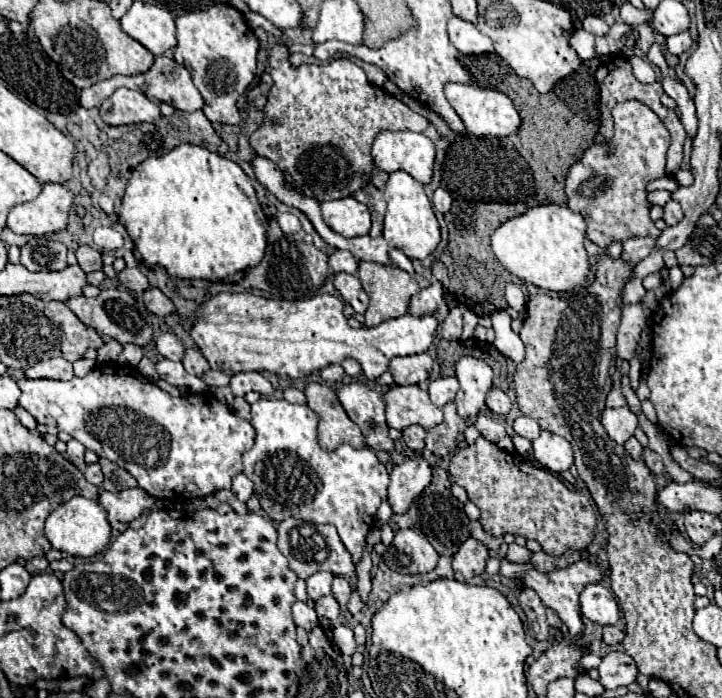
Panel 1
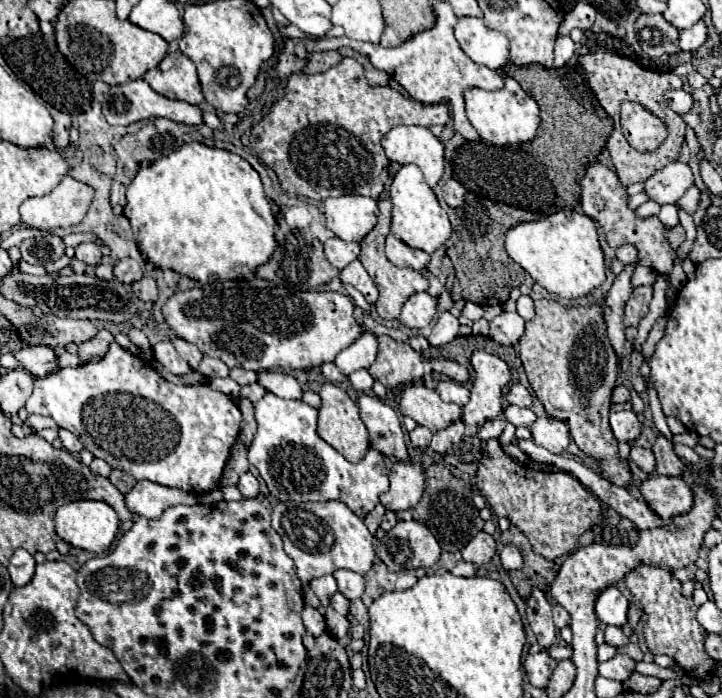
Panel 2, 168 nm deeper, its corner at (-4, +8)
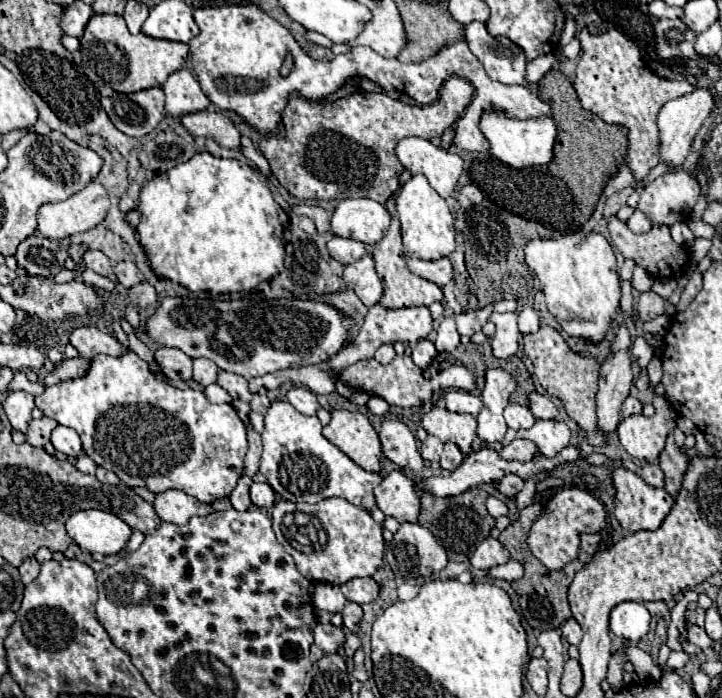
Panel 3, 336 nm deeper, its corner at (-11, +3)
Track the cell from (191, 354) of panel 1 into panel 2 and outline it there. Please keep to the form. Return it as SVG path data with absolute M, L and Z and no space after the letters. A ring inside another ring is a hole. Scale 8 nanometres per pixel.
M204 356L196 370L198 370L202 376L206 376L206 378L212 378L212 376L222 376L222 378L226 378L226 376L228 376L228 366L226 366L222 360L216 360L216 358L212 358L212 356Z

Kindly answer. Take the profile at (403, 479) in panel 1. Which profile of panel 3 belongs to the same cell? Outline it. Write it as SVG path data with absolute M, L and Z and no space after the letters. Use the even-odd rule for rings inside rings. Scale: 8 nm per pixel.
M403 471L389 473L375 489L373 489L377 507L387 515L395 517L399 523L411 521L415 523L419 517L419 495L415 493L413 479Z

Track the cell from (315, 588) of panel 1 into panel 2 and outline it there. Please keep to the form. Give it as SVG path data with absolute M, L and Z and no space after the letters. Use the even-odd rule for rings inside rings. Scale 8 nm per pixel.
M330 574L312 580L312 582L310 582L310 588L314 590L314 594L320 598L322 606L326 606L326 608L330 606L330 598L332 598L332 594L338 590L336 580L334 580L334 576L330 576Z

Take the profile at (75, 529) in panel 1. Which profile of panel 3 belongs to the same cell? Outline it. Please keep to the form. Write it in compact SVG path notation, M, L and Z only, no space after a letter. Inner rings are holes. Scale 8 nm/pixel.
M99 509L73 513L67 519L65 527L69 537L81 549L89 553L103 553L103 555L115 555L123 551L133 533L123 519Z

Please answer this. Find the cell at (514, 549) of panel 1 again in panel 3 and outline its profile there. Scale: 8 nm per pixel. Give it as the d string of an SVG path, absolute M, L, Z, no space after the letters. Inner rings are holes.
M511 559L507 565L497 565L497 567L489 569L489 577L517 581L519 577L523 577L523 565L519 565L519 561L515 561L515 559Z

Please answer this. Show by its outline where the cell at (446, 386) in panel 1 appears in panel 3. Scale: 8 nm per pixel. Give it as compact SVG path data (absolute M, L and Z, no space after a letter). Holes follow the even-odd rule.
M451 389L451 391L447 391L445 403L447 403L447 409L451 413L469 413L473 417L477 417L479 411L481 411L481 407L483 407L483 403L481 403L479 397L475 397L469 391L463 391L463 389Z

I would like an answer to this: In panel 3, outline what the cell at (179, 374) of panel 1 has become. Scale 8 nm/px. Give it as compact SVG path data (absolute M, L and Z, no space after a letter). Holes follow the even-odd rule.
M159 347L155 351L155 361L157 361L159 369L163 371L163 375L169 377L169 379L183 379L183 381L187 381L193 375L191 359L179 349Z

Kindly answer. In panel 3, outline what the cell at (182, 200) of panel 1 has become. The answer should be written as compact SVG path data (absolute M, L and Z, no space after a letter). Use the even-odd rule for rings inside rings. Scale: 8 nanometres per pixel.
M197 153L187 163L167 171L165 177L155 177L141 189L139 197L141 223L137 227L139 243L143 245L153 271L169 281L183 285L189 291L209 293L239 293L251 291L259 283L269 281L283 271L283 225L279 221L279 205L267 187L267 179L237 159L217 159L211 153Z

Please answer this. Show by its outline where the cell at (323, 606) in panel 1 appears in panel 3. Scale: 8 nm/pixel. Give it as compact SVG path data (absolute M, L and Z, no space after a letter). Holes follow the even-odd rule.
M347 603L345 609L341 611L343 615L343 625L355 633L359 633L359 621L363 617L363 611L361 611L361 605L357 603Z

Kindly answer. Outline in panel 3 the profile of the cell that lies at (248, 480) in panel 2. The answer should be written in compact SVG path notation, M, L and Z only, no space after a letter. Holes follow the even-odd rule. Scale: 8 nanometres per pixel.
M253 483L251 485L251 501L261 509L269 509L275 503L275 491L271 489L269 483Z

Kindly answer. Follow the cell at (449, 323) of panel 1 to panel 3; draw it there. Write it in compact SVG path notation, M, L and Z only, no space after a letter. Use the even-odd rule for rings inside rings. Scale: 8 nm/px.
M445 317L437 327L435 347L439 353L453 353L457 345L459 345L459 333L457 333L455 321L453 317Z

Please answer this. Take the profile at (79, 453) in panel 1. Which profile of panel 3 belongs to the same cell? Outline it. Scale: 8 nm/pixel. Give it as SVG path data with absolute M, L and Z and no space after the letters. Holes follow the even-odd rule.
M57 425L51 433L51 443L55 447L55 451L61 451L65 453L69 459L75 459L79 455L83 455L83 449L81 449L81 439L77 435L75 429L71 427L63 427L63 425Z

